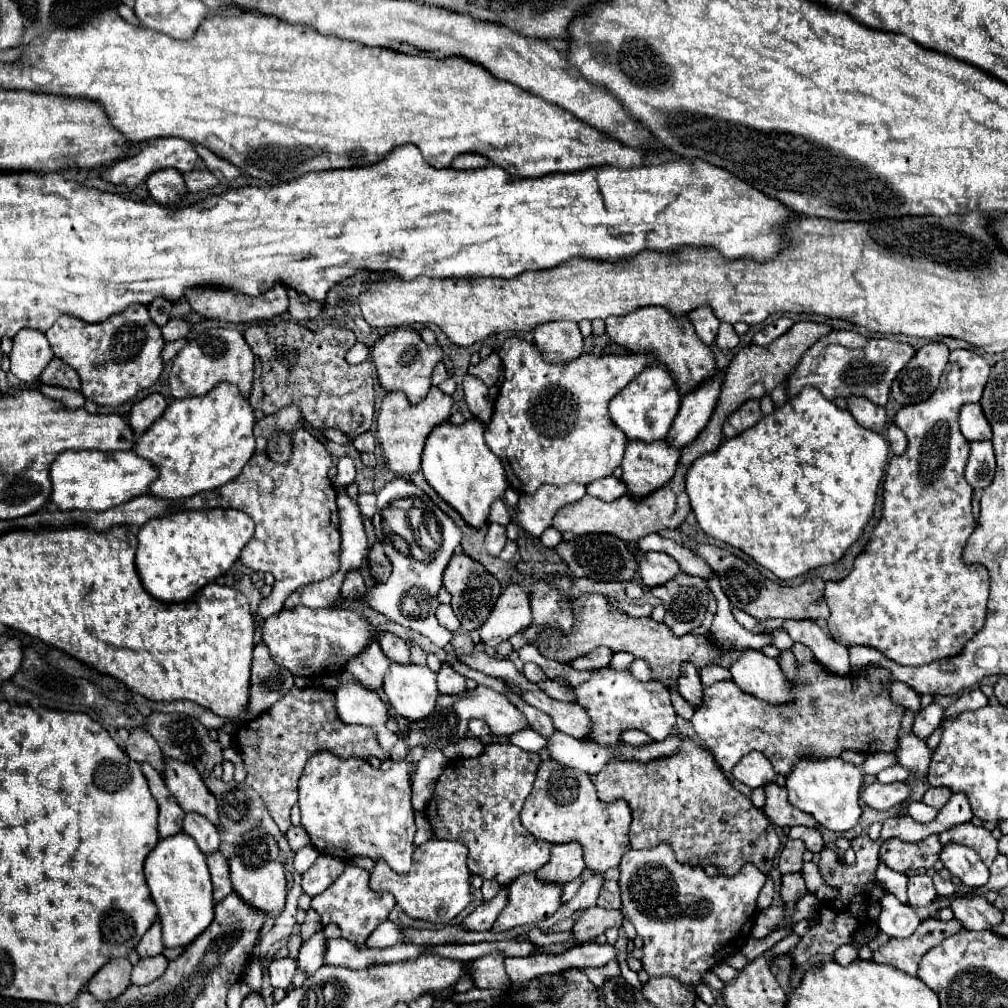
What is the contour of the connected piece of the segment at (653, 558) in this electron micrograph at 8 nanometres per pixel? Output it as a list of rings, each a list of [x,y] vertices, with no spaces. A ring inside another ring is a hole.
[[[643,553],[641,557],[641,579],[647,587],[665,585],[679,571],[679,563],[667,553]]]

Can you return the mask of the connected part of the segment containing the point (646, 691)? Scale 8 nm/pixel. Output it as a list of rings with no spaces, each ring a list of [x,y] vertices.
[[[599,667],[599,669],[591,669],[589,671],[589,679],[577,687],[573,687],[575,695],[577,695],[577,705],[581,705],[589,719],[591,719],[591,735],[587,737],[589,741],[593,739],[597,745],[603,745],[603,747],[615,747],[619,745],[623,739],[621,735],[629,729],[639,729],[639,731],[645,731],[649,737],[653,737],[655,741],[663,741],[667,735],[669,735],[669,729],[675,725],[675,711],[673,711],[673,705],[669,701],[669,689],[665,685],[661,685],[661,681],[637,681],[627,669],[625,671],[619,671],[619,669],[613,669],[613,667]]]

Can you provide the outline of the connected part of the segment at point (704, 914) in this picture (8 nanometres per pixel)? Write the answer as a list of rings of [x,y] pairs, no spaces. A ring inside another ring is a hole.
[[[659,843],[643,851],[629,849],[621,859],[619,871],[623,917],[633,923],[637,935],[647,947],[643,949],[643,969],[649,977],[679,977],[679,983],[687,987],[701,983],[701,975],[717,965],[725,955],[741,951],[753,925],[759,891],[767,879],[767,875],[755,869],[755,865],[743,865],[743,869],[732,877],[709,877],[705,875],[703,867],[679,863],[675,859],[675,851],[667,843]]]

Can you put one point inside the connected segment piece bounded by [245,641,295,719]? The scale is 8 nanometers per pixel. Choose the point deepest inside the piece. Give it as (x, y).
(269, 681)

